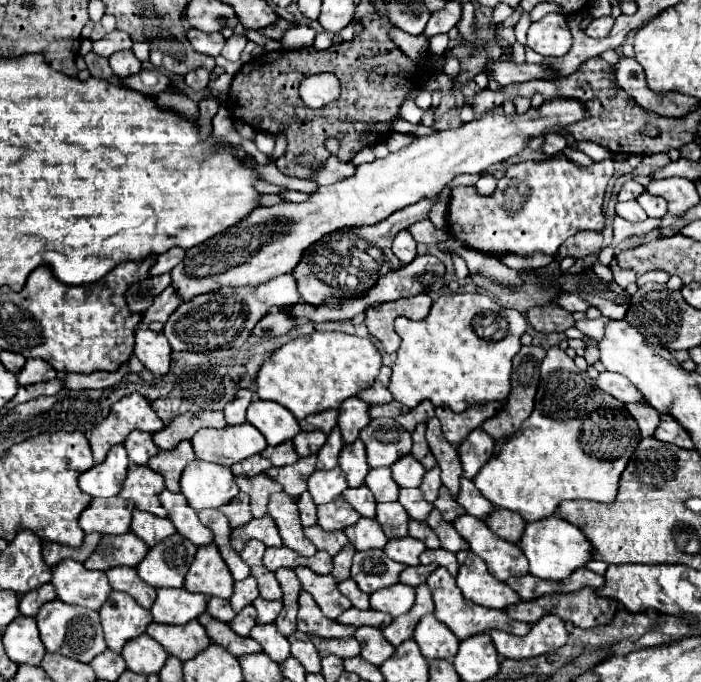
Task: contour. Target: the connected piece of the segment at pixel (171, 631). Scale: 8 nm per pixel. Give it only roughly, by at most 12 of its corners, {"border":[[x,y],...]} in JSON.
{"border":[[153,621],[147,635],[169,655],[193,659],[211,643],[203,625]]}

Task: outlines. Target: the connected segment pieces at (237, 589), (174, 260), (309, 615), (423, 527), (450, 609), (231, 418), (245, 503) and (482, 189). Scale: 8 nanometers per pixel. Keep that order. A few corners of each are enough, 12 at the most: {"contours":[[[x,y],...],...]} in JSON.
{"contours":[[[249,575],[235,581],[231,607],[235,613],[259,597],[257,581]],[[177,247],[157,257],[149,277],[169,273],[185,257]],[[307,591],[299,595],[297,629],[317,637],[353,637],[353,625],[323,617]],[[409,521],[409,535],[421,539],[429,549],[439,539],[425,521]],[[437,567],[427,577],[435,617],[459,639],[501,629],[529,633],[505,611],[463,599],[455,577]],[[241,389],[225,405],[229,425],[245,423],[245,409],[253,401],[251,389]],[[239,493],[221,511],[233,529],[253,519],[247,493]],[[491,173],[481,175],[475,187],[481,195],[491,195],[497,177]]]}

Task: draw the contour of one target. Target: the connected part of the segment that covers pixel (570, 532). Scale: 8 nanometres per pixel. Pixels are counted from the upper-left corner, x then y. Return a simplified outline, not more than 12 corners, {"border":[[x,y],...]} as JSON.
{"border":[[557,515],[527,523],[529,573],[561,581],[593,547]]}

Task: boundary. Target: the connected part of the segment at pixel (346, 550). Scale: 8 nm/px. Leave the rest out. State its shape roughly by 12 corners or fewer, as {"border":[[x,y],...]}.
{"border":[[347,543],[333,557],[335,581],[349,577],[355,547]]}

